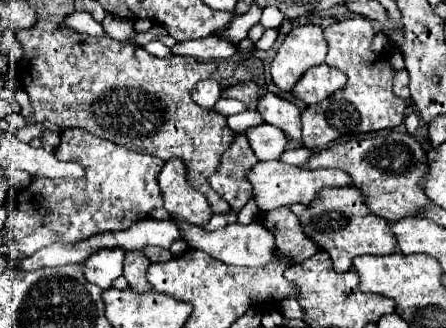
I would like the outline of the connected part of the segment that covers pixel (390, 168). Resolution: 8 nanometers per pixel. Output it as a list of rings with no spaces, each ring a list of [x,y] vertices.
[[[403,126],[369,138],[335,144],[329,150],[317,150],[301,168],[339,168],[347,172],[353,182],[351,186],[363,194],[367,208],[389,222],[397,222],[407,216],[421,216],[421,206],[429,202],[425,192],[419,188],[419,180],[427,176],[427,156]]]

